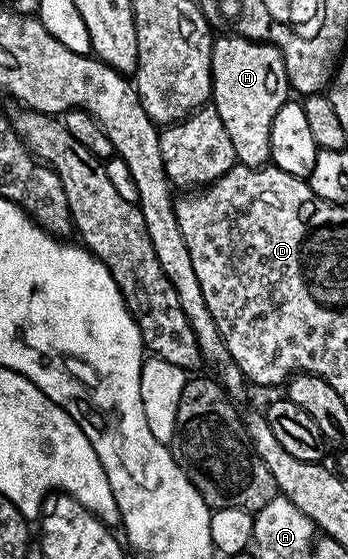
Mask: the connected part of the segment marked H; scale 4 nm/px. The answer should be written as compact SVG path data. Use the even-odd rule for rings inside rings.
M219 35L212 40L211 101L217 115L221 115L221 123L225 123L238 164L262 169L270 162L269 135L273 131L273 119L288 100L287 72L276 45L234 35Z

